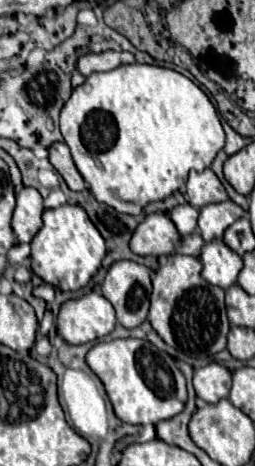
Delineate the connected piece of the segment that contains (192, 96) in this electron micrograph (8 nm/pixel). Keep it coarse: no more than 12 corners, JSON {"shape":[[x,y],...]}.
{"shape":[[122,64],[60,130],[88,190],[140,214],[224,146],[184,74]]}

